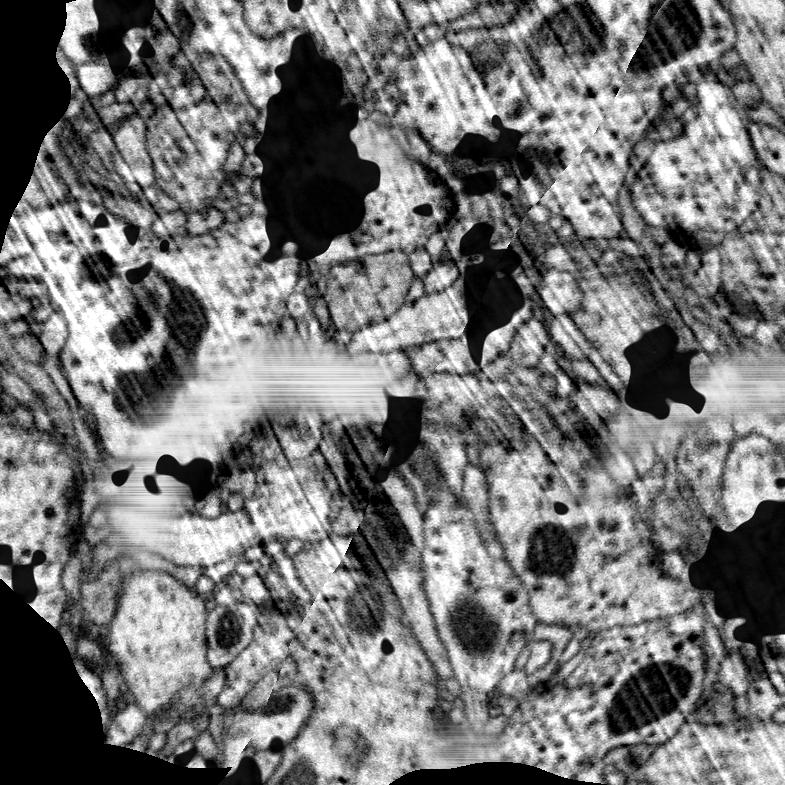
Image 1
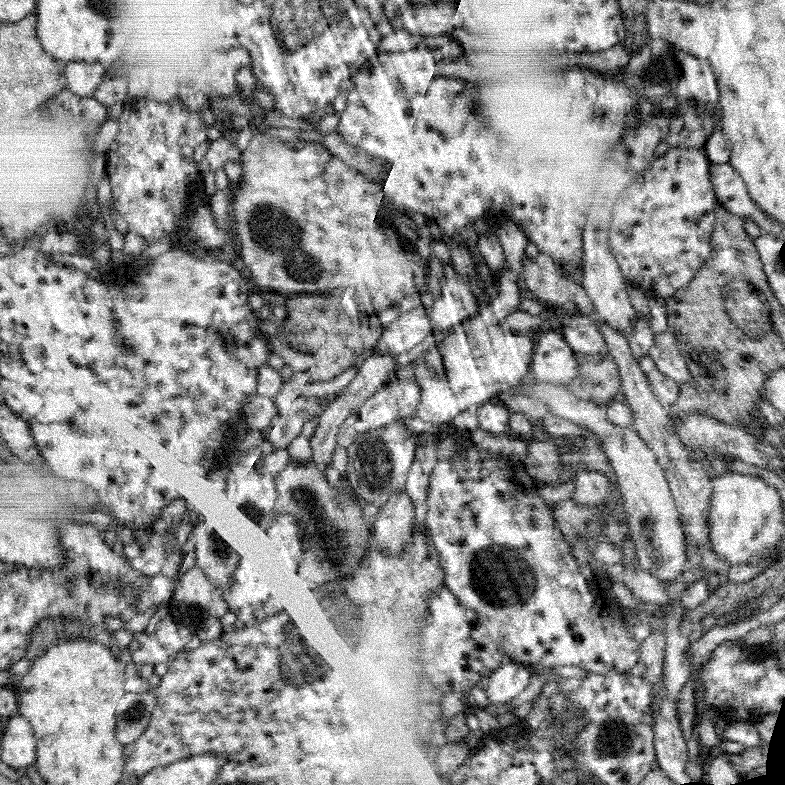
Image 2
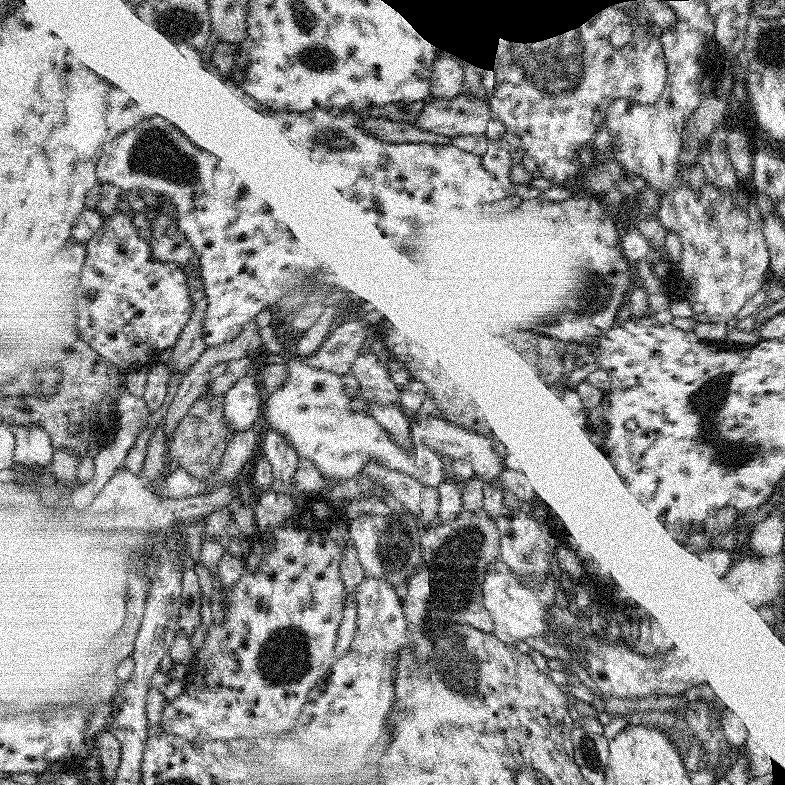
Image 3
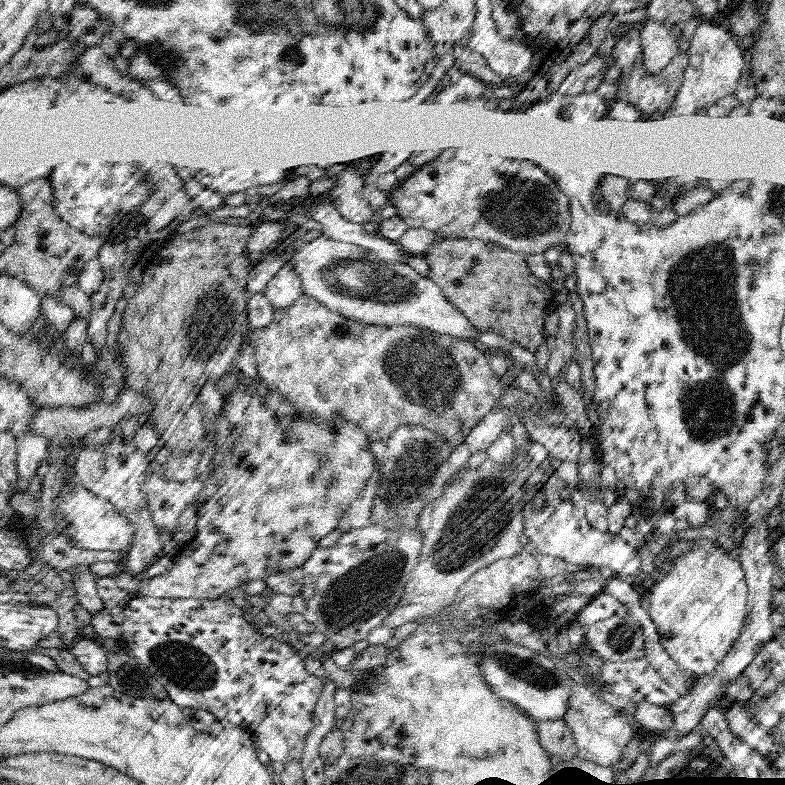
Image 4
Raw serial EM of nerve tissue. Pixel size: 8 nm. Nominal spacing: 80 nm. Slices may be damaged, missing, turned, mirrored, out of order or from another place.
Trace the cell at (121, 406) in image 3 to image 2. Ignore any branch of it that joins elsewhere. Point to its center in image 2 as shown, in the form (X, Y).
(665, 354)

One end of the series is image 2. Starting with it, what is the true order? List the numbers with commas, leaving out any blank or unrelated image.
2, 3, 1, 4

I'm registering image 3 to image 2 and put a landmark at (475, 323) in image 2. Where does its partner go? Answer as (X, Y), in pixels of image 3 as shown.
(313, 379)

